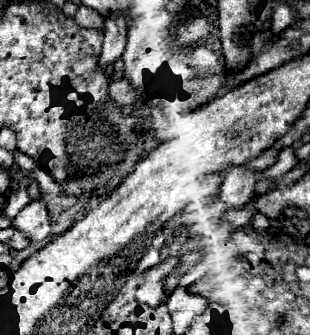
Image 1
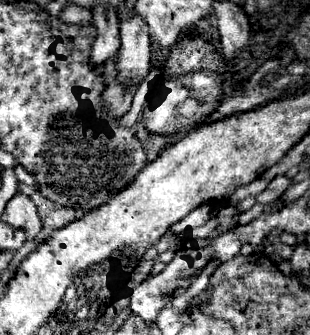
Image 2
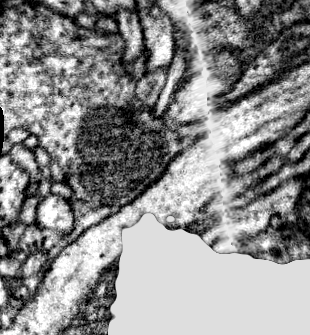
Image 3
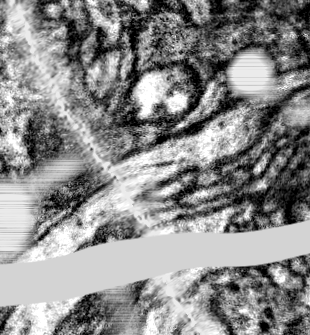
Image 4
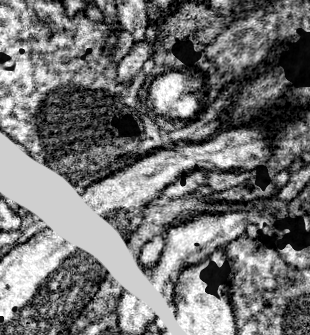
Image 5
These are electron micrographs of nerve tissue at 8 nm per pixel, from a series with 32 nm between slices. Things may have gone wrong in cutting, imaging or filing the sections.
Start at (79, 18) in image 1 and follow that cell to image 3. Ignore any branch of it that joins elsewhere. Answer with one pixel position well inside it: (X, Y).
(107, 24)

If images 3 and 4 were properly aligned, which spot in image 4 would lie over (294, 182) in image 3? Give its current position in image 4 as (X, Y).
(255, 196)

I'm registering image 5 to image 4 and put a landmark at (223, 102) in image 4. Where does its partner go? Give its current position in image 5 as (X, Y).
(233, 114)

